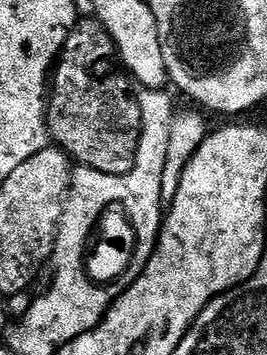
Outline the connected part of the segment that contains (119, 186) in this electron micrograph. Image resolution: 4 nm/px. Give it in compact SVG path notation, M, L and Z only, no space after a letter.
M159 88L137 92L137 101L141 107L141 137L133 169L126 176L93 174L87 180L91 186L91 195L87 197L89 201L115 200L135 222L135 231L139 233L139 244L135 246L137 266L144 266L153 256L157 238L161 234L163 205L167 206L174 200L187 162L209 133L209 126L201 116L203 114L196 109L190 108L191 110L181 112L173 119L173 100L167 93L168 91Z

